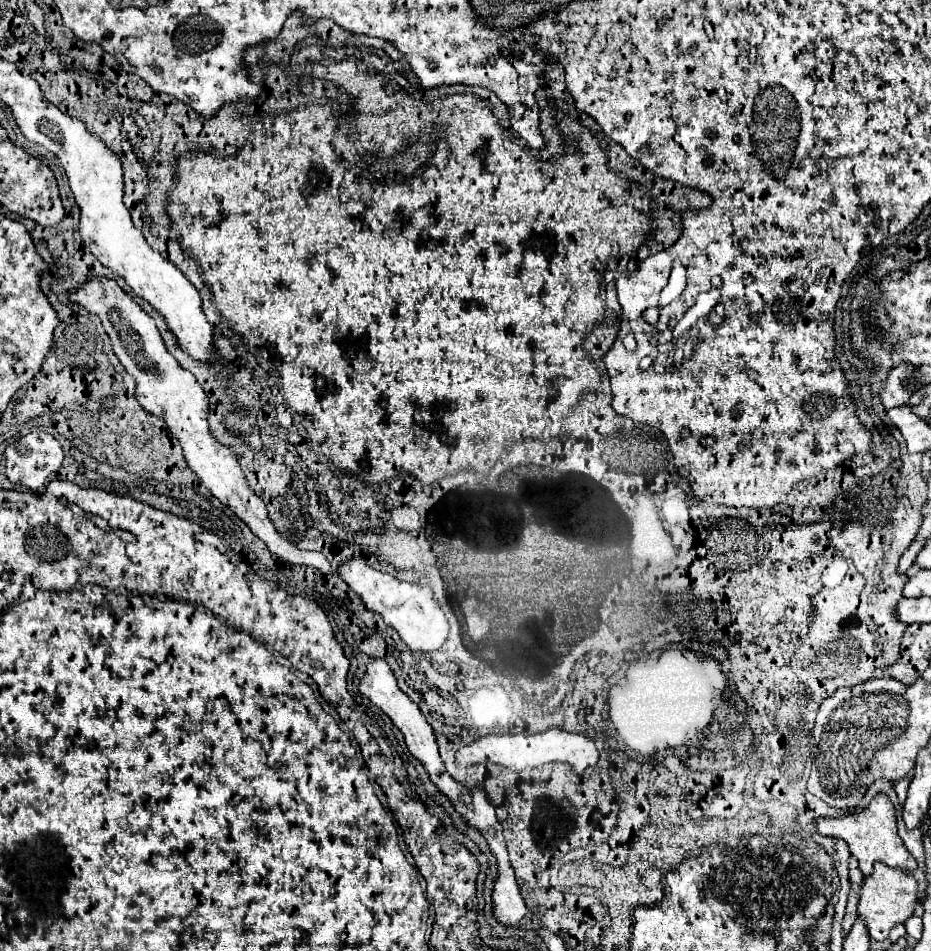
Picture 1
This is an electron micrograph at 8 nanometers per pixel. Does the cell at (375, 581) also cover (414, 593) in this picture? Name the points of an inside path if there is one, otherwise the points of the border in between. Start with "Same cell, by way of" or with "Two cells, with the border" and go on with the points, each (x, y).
Same cell, by way of (394, 595)

